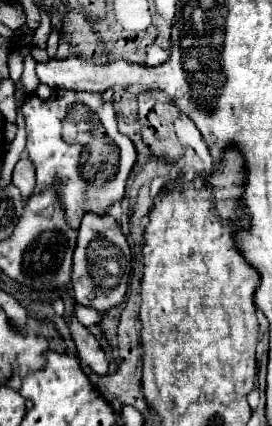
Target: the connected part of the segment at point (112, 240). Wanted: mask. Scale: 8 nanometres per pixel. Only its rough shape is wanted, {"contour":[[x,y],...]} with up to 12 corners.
{"contour":[[86,212],[72,288],[106,312],[124,300],[130,246],[110,216]]}

